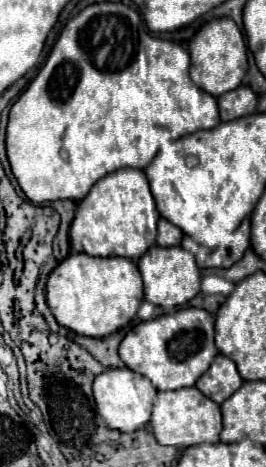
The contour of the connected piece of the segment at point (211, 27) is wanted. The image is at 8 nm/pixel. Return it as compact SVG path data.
M214 18L198 30L190 42L190 78L196 86L212 96L220 96L228 90L234 90L242 84L242 78L248 68L246 44L240 28L232 18Z

